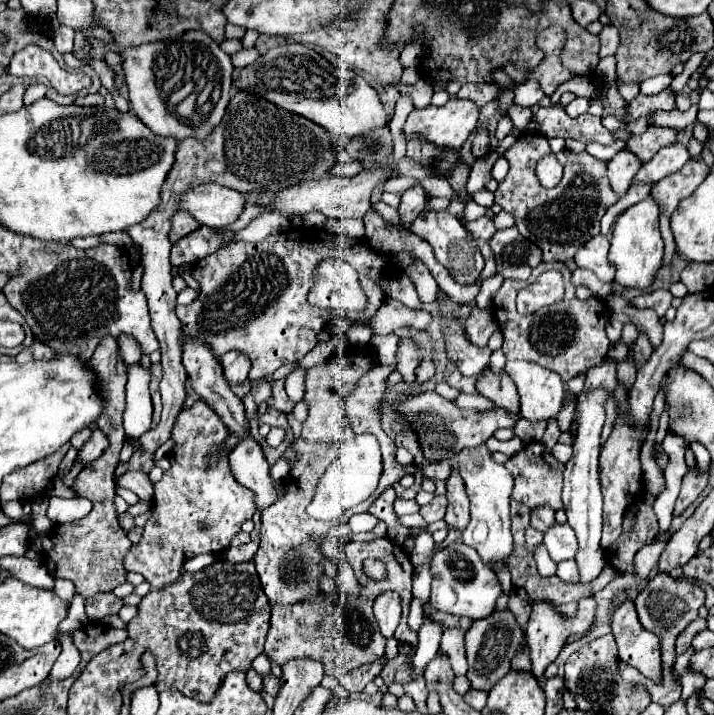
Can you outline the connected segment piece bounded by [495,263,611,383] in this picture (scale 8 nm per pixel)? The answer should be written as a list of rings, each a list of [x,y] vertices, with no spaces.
[[[545,263],[545,269],[557,269],[565,277],[565,299],[559,307],[545,307],[531,317],[523,317],[515,309],[515,297],[523,289],[523,281],[505,281],[495,297],[495,317],[505,335],[503,353],[507,359],[529,359],[555,373],[567,383],[577,373],[599,365],[609,351],[609,339],[605,335],[605,325],[609,321],[607,305],[599,297],[579,301],[575,297],[575,287],[571,283],[571,269],[565,263]]]

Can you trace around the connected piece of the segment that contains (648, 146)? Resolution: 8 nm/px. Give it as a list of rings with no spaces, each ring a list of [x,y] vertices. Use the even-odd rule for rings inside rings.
[[[649,127],[643,135],[633,135],[627,141],[627,149],[635,153],[643,163],[647,163],[661,147],[675,143],[677,129],[671,127]]]

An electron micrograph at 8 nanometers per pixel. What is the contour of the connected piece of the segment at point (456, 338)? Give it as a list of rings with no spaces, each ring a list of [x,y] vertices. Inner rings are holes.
[[[447,323],[443,331],[449,357],[457,363],[459,371],[467,377],[479,377],[479,373],[483,373],[483,369],[489,367],[491,349],[473,347],[471,343],[467,343],[467,339],[463,337],[463,327],[459,327],[457,323]]]

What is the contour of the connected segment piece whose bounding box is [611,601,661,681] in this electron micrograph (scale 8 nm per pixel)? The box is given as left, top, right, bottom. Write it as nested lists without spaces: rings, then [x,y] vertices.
[[[625,601],[613,615],[613,637],[617,641],[619,659],[639,669],[645,677],[659,681],[661,677],[661,647],[657,635],[643,629],[637,619],[633,601]]]

